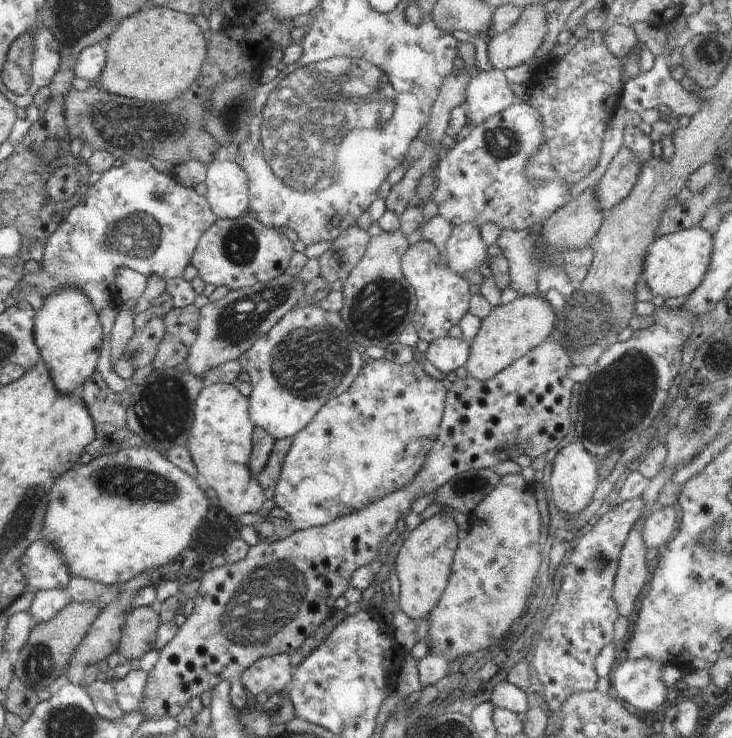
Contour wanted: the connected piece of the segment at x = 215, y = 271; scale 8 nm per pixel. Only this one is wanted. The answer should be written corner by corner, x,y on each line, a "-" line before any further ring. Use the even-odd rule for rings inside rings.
252,211
235,219
216,219
216,222
199,238
192,264
204,282
214,286
243,289
280,276
288,270
292,258
293,242
278,227
264,226

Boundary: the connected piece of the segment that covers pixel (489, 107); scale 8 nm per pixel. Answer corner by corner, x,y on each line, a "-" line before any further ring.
500,69
477,70
466,86
463,107
474,126
506,110
514,102
514,90

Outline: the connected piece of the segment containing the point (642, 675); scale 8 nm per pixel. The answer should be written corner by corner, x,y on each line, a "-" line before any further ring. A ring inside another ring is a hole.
650,658
627,659
626,662
620,665
620,668
613,670
614,676
610,678
610,681
620,700
624,700
626,704
630,704
638,710
652,712
658,706
662,706
666,696
668,696
666,686
662,682
662,668
663,665
659,665
658,662
654,662

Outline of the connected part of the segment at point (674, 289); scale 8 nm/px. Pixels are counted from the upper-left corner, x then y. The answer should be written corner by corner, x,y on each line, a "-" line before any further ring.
700,225
657,237
647,252
642,270
653,296
662,296
664,299
690,296
702,284
704,274
710,268
712,238
712,234

